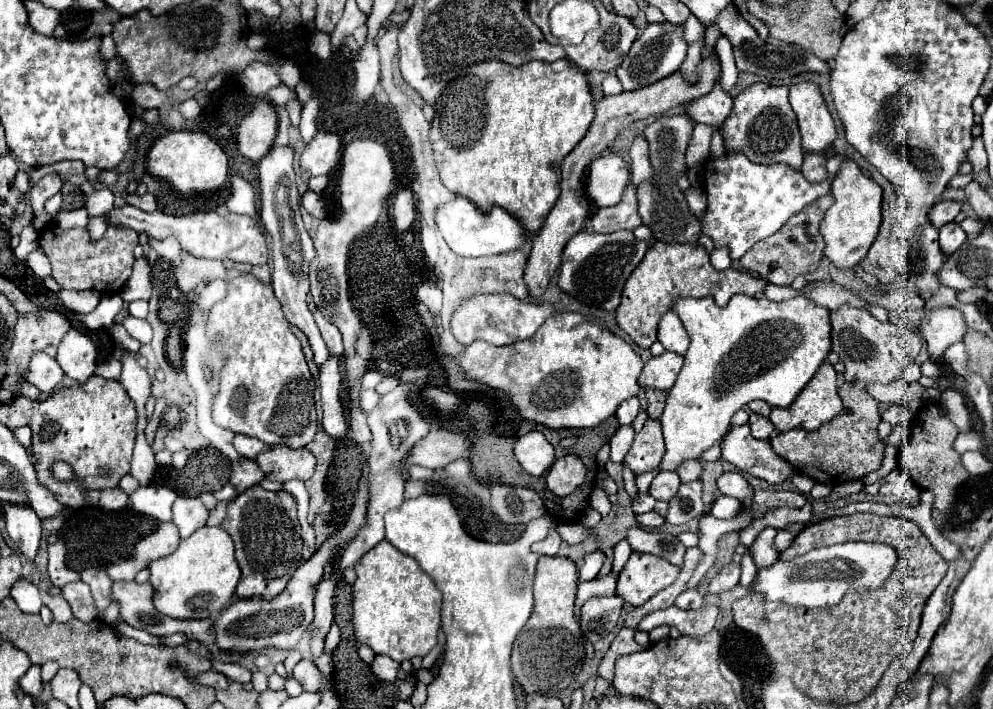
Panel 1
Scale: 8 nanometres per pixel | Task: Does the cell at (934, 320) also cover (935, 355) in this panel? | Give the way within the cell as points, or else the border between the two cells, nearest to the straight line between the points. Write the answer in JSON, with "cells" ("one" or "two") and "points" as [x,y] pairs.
{"cells":"one","points":[[943,334]]}

